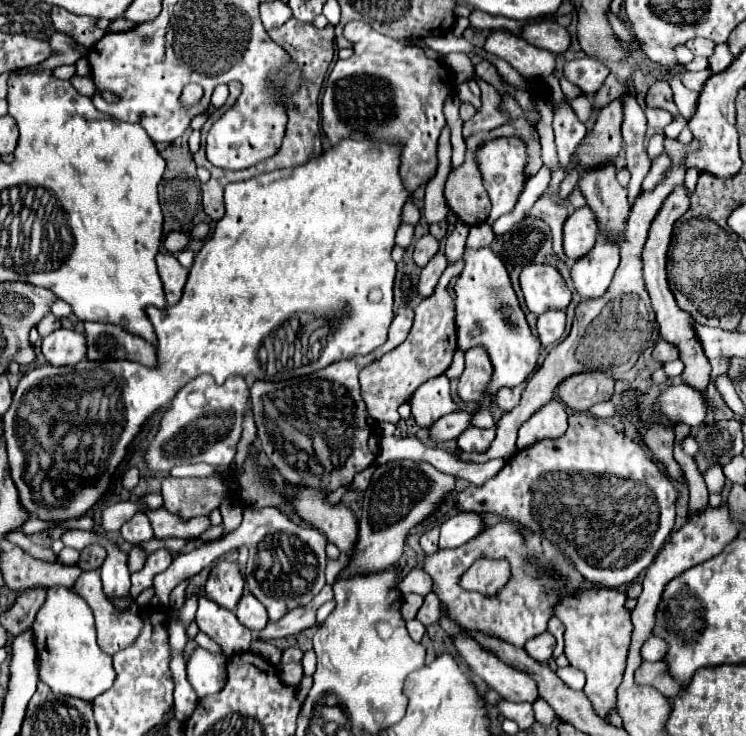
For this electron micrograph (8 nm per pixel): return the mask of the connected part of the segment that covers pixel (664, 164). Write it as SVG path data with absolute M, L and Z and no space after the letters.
M663 152L657 160L653 160L651 170L649 170L649 174L645 176L645 180L643 180L643 190L651 190L655 184L659 184L659 180L665 176L665 172L667 172L669 166L671 166L671 162L667 160L665 152Z

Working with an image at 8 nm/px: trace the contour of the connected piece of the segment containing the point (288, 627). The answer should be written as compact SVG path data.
M327 584L307 606L299 606L291 612L287 612L279 622L269 622L261 632L259 638L261 640L271 640L271 638L283 638L283 636L291 636L297 634L305 628L311 628L315 624L315 614L317 608L333 598L333 586Z

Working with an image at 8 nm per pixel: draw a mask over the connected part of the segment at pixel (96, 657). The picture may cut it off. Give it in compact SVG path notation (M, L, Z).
M63 586L47 590L47 598L33 622L33 644L37 650L39 680L55 694L93 700L113 686L115 670L111 666L111 656L97 646L91 608L73 590Z

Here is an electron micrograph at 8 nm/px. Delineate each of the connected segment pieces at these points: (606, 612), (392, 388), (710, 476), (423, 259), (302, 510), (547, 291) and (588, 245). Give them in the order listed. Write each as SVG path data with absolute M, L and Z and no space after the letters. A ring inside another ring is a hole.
M587 588L575 598L565 598L563 604L555 606L555 616L565 624L565 656L571 666L585 670L587 684L583 692L601 718L615 706L631 642L633 624L625 602L627 596L615 588Z
M461 258L455 264L447 266L443 272L443 276L439 278L439 284L435 286L435 292L421 300L421 304L417 304L415 308L415 322L411 328L411 334L407 336L407 340L397 346L395 350L387 352L383 358L375 360L371 366L367 366L359 380L361 380L361 394L363 400L367 404L369 414L375 420L387 420L397 424L401 420L397 408L403 402L409 402L411 394L429 378L441 376L455 354L457 348L457 340L455 340L455 302L447 292L447 284L453 277L458 276L463 270L464 260Z
M719 466L709 468L703 478L705 478L705 484L707 484L709 494L721 494L721 490L725 486L725 474L723 474L723 470Z
M425 234L421 240L417 240L415 244L415 252L413 252L413 260L417 266L425 266L437 252L439 252L441 244L431 236L431 234Z
M307 488L299 490L299 494L293 498L293 504L305 522L319 528L341 552L351 554L351 546L355 546L357 518L349 508L343 504L331 506L325 502L325 494Z
M531 264L523 268L519 280L527 308L537 316L549 310L565 310L571 302L571 290L551 264Z
M589 206L573 210L563 226L563 250L565 256L575 262L577 258L583 258L597 242L599 230L595 222L595 214Z

